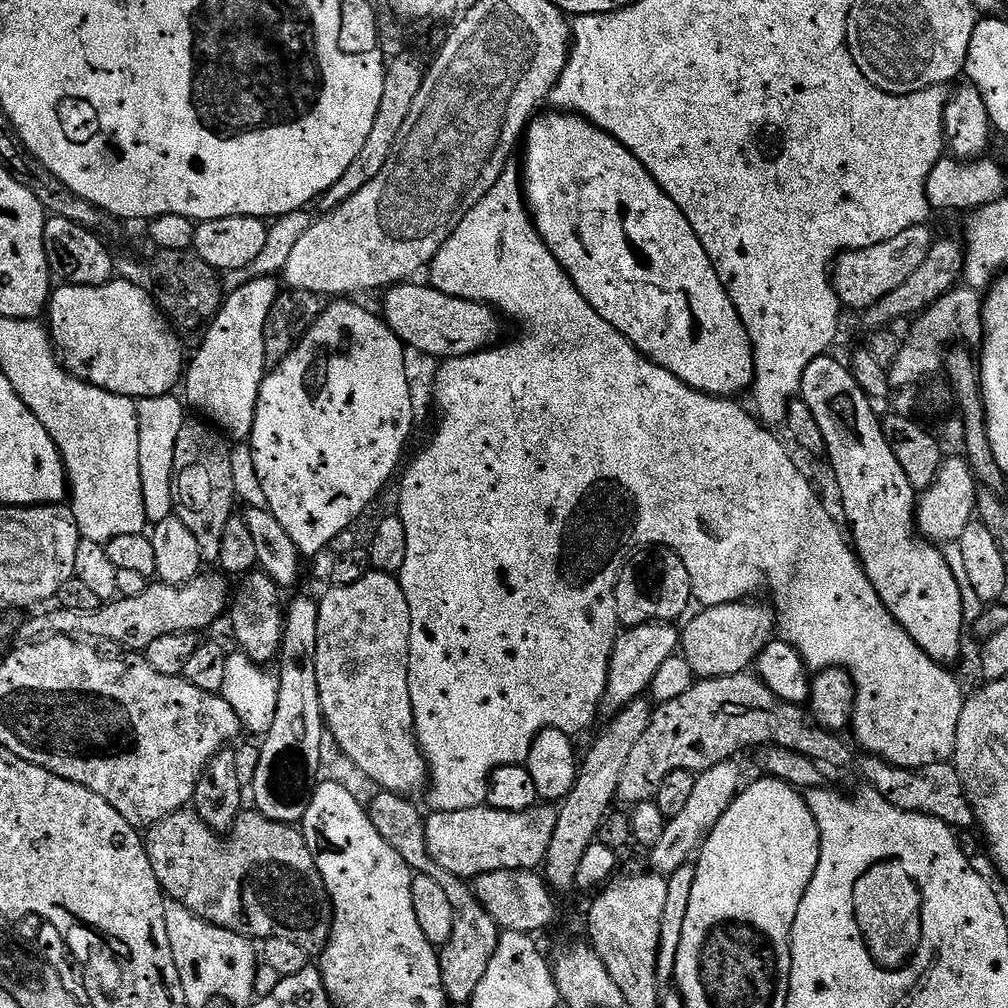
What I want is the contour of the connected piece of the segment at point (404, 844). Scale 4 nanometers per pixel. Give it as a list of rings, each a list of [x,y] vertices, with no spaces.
[[[380,790],[367,801],[366,811],[370,822],[374,822],[374,830],[402,854],[404,861],[412,867],[413,873],[421,876],[432,876],[442,890],[446,890],[446,899],[450,906],[454,906],[454,934],[450,934],[450,942],[439,949],[440,969],[442,970],[442,986],[453,1005],[471,1005],[478,984],[486,975],[490,960],[498,946],[501,928],[496,925],[494,918],[486,914],[482,902],[478,902],[476,893],[463,879],[456,877],[448,870],[444,870],[430,856],[427,849],[426,834],[424,833],[425,817],[414,805],[411,799],[405,798],[398,792]]]

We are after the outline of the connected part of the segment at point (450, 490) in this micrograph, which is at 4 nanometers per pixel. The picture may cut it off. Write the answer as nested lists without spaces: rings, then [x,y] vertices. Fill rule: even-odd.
[[[505,170],[502,178],[498,178],[498,182],[494,182],[490,194],[486,194],[486,198],[482,198],[482,202],[478,202],[478,206],[474,206],[474,210],[470,210],[470,214],[466,214],[466,218],[462,218],[462,222],[458,222],[454,234],[450,234],[450,238],[446,238],[442,250],[438,250],[438,254],[432,260],[430,267],[427,269],[426,276],[432,279],[429,280],[431,287],[438,289],[442,294],[450,294],[454,298],[462,298],[463,300],[479,300],[493,310],[499,310],[501,313],[504,311],[510,319],[517,320],[520,323],[520,337],[517,340],[510,341],[509,344],[502,345],[501,348],[499,346],[493,346],[485,351],[475,352],[473,356],[463,356],[462,358],[446,360],[439,365],[440,369],[436,372],[436,404],[440,407],[440,412],[444,417],[441,418],[440,425],[437,426],[436,433],[432,436],[432,441],[413,458],[412,465],[408,469],[406,469],[407,467],[403,469],[403,472],[405,471],[404,477],[402,477],[403,472],[399,477],[399,480],[401,480],[400,509],[398,509],[398,515],[402,526],[406,526],[406,562],[398,574],[398,579],[402,586],[402,594],[406,594],[406,602],[410,602],[410,646],[408,647],[410,702],[414,706],[416,737],[420,743],[420,751],[424,754],[424,760],[428,764],[428,771],[430,773],[430,787],[427,789],[427,792],[429,791],[428,800],[433,804],[431,807],[435,811],[446,812],[470,810],[471,807],[483,805],[486,800],[486,785],[488,779],[492,776],[492,772],[502,766],[524,764],[530,754],[530,746],[539,732],[547,728],[557,728],[569,734],[577,734],[576,732],[586,731],[595,722],[596,711],[601,711],[604,703],[604,691],[606,690],[606,682],[608,681],[608,663],[610,662],[612,647],[622,628],[620,619],[618,618],[618,606],[616,605],[616,579],[619,578],[620,570],[623,568],[625,559],[629,553],[639,549],[641,546],[672,548],[678,554],[678,558],[682,558],[682,562],[686,566],[686,574],[690,574],[693,601],[697,605],[700,603],[700,606],[704,608],[744,602],[749,598],[755,597],[752,596],[755,592],[760,592],[763,588],[769,588],[772,591],[773,598],[776,599],[777,606],[784,608],[784,613],[778,616],[779,639],[785,640],[787,644],[794,645],[798,654],[804,660],[804,664],[810,670],[843,668],[845,672],[849,672],[852,675],[852,685],[856,687],[856,705],[852,710],[850,732],[856,735],[857,741],[855,740],[855,743],[857,745],[860,743],[864,747],[863,751],[865,753],[873,756],[881,756],[884,760],[888,760],[900,768],[925,768],[931,764],[942,764],[951,761],[956,755],[958,718],[962,718],[962,706],[966,699],[966,692],[960,689],[960,684],[956,681],[956,676],[952,673],[952,670],[930,659],[914,642],[914,638],[910,638],[910,634],[906,634],[906,630],[886,610],[886,606],[880,601],[879,594],[877,594],[874,586],[868,580],[868,576],[864,572],[864,567],[860,565],[859,557],[854,553],[845,531],[841,528],[841,525],[836,524],[835,520],[830,518],[830,515],[824,511],[823,504],[817,495],[817,489],[814,487],[813,481],[808,481],[800,473],[799,466],[792,461],[791,454],[784,449],[783,442],[774,433],[767,432],[756,420],[720,420],[720,408],[716,405],[719,404],[717,397],[708,396],[704,392],[699,392],[690,386],[686,386],[677,376],[670,374],[664,368],[660,367],[659,364],[652,363],[624,335],[618,330],[614,330],[614,326],[610,326],[610,322],[606,322],[606,318],[602,318],[602,314],[598,314],[598,310],[594,310],[594,306],[590,306],[590,302],[586,302],[586,298],[582,298],[578,286],[574,286],[574,282],[568,277],[566,270],[558,262],[558,258],[554,258],[554,254],[545,246],[544,239],[538,234],[536,223],[532,221],[531,211],[524,198],[521,173],[519,171],[512,171]]]

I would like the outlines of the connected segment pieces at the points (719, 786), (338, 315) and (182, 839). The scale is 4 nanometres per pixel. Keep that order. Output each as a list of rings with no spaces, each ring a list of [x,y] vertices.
[[[736,762],[710,766],[710,770],[699,773],[691,783],[694,790],[691,792],[687,805],[677,817],[668,820],[666,830],[662,830],[662,839],[647,853],[648,864],[652,867],[649,869],[665,878],[697,855],[698,849],[703,845],[708,833],[712,831],[712,827],[719,822],[722,814],[726,814],[732,801],[742,791],[740,768]]]
[[[340,298],[325,307],[324,313],[317,318],[314,326],[310,326],[310,330],[300,339],[298,346],[294,346],[294,350],[290,350],[284,361],[265,375],[256,403],[250,445],[254,467],[263,493],[266,494],[267,509],[274,514],[274,518],[278,518],[278,522],[282,522],[286,534],[290,534],[290,542],[294,542],[296,551],[304,558],[318,555],[331,540],[338,539],[371,506],[372,499],[387,486],[388,479],[392,475],[397,475],[401,467],[400,455],[412,436],[412,388],[408,385],[408,364],[404,361],[406,346],[377,313],[375,316],[374,313],[367,312],[362,305],[352,303],[356,302]]]
[[[192,810],[175,812],[159,820],[157,824],[151,825],[146,832],[146,847],[148,849],[148,857],[150,858],[150,866],[154,866],[154,878],[158,878],[160,889],[164,892],[165,897],[169,901],[181,904],[186,910],[190,910],[195,916],[202,918],[206,922],[210,922],[219,928],[236,932],[240,936],[247,936],[253,941],[263,942],[270,938],[287,938],[289,942],[302,946],[302,950],[306,950],[310,954],[323,952],[332,933],[332,902],[329,900],[328,892],[324,888],[322,874],[318,874],[318,866],[314,862],[314,854],[310,854],[310,846],[306,846],[303,831],[299,827],[290,824],[274,822],[255,810],[244,810],[237,817],[236,824],[231,828],[230,837],[232,837],[232,840],[221,838],[214,829],[208,826]]]

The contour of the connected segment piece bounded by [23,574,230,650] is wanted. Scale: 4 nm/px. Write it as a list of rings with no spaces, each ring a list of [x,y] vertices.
[[[201,574],[186,585],[161,584],[152,582],[137,597],[116,598],[105,603],[97,612],[65,612],[55,610],[45,616],[36,616],[24,628],[25,641],[31,642],[49,634],[53,636],[71,636],[73,638],[92,638],[113,640],[116,644],[128,648],[124,650],[142,650],[166,634],[191,632],[200,634],[220,615],[225,615],[230,604],[230,588],[224,585],[225,577]]]

